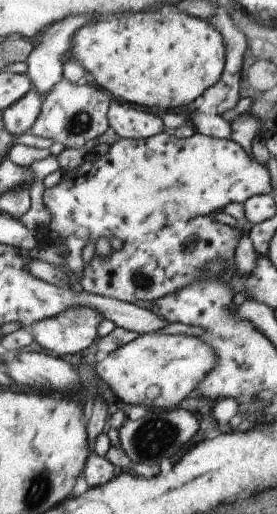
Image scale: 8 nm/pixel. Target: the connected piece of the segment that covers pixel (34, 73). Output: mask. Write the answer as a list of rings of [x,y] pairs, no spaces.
[[[69,16],[41,31],[39,44],[27,56],[28,67],[25,74],[42,98],[61,80],[62,62],[73,32],[81,28],[87,20],[89,16]]]

